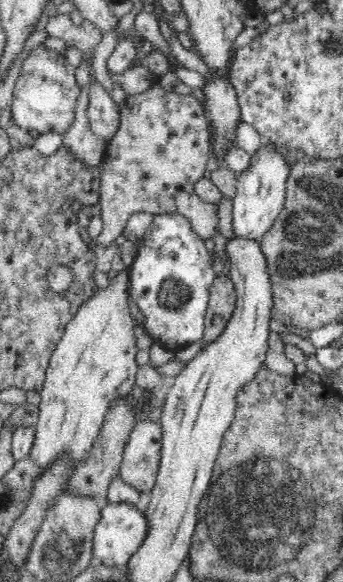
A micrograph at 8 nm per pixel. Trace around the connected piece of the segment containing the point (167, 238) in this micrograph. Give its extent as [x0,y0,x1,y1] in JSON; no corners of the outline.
[130,215,215,352]

